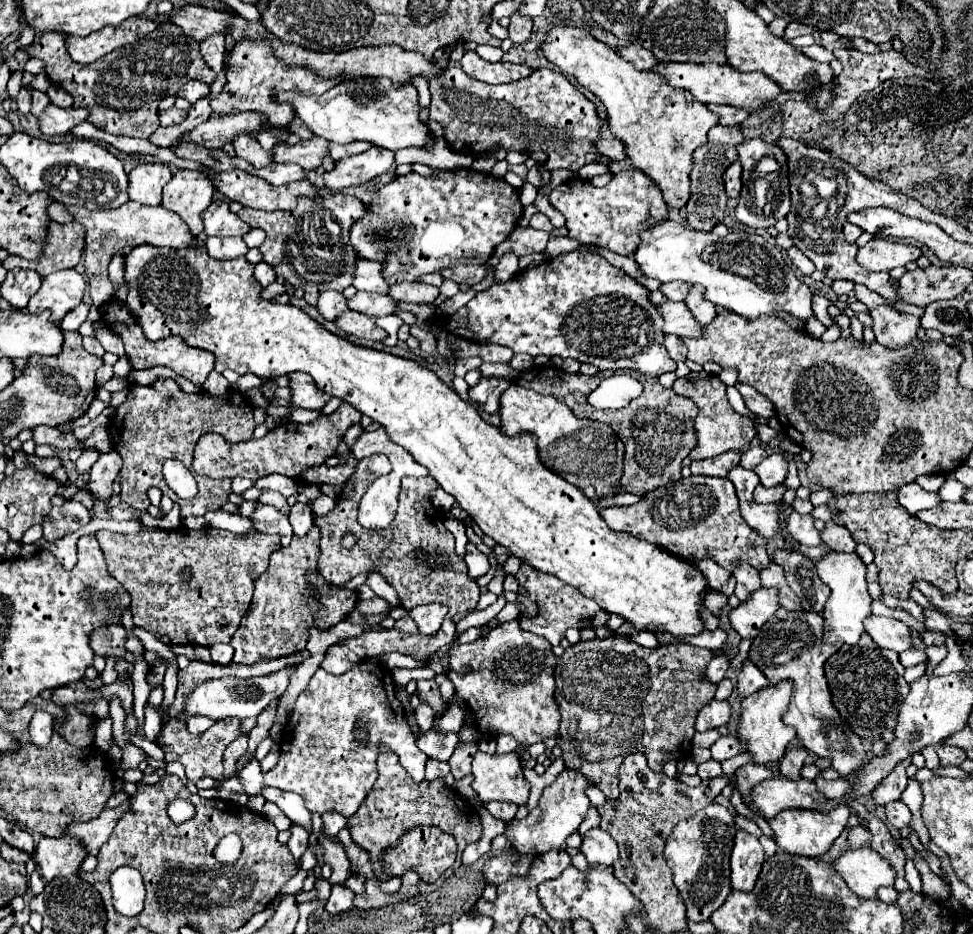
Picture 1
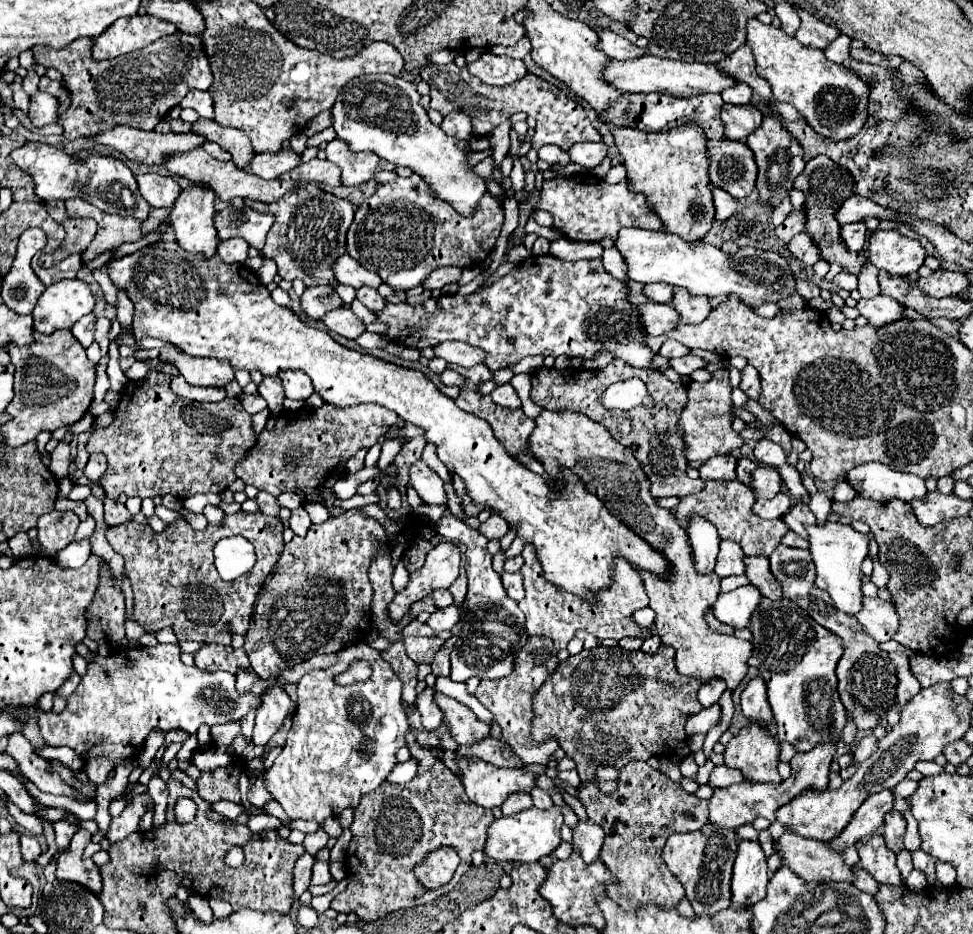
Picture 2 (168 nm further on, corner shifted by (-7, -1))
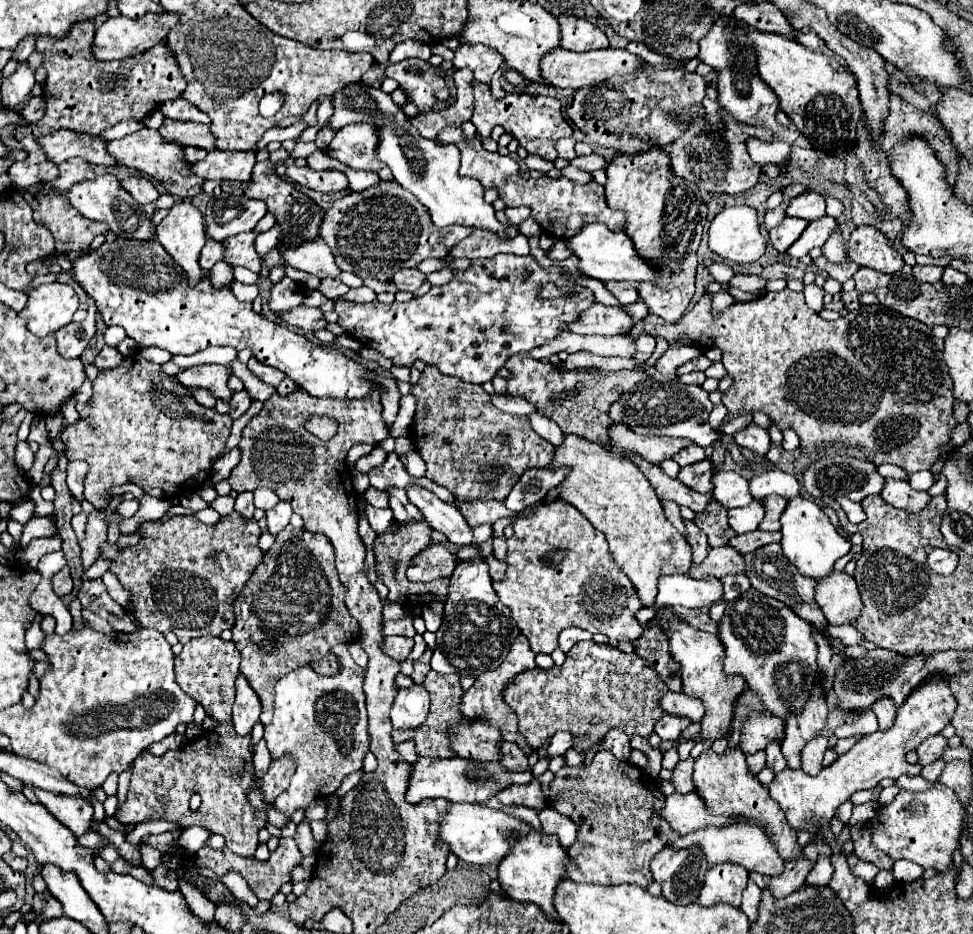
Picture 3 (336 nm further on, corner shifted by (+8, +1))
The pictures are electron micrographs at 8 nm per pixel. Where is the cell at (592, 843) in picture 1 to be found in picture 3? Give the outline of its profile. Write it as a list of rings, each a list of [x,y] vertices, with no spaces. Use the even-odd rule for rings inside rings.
[[[553,807],[541,809],[539,811],[539,821],[541,821],[543,831],[547,835],[559,837],[559,841],[561,841],[563,847],[569,847],[577,839],[577,825],[569,817],[557,813]]]

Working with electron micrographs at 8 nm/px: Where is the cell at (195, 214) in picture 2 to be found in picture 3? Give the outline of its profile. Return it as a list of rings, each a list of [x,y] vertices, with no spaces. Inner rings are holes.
[[[177,201],[155,229],[159,243],[187,271],[191,285],[195,285],[205,273],[199,265],[199,255],[207,243],[199,209],[189,201]]]

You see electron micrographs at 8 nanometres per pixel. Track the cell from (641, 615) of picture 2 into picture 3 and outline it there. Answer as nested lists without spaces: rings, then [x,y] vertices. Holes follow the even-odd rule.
[[[665,575],[659,581],[659,595],[656,597],[653,607],[643,607],[637,611],[635,619],[642,625],[647,624],[655,617],[659,607],[665,605],[681,605],[691,609],[711,607],[713,603],[723,599],[723,583],[717,577],[707,579],[691,579],[685,575]]]

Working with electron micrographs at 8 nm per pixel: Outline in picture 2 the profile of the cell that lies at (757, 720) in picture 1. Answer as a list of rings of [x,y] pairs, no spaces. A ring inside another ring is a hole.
[[[748,723],[726,745],[724,765],[742,771],[744,779],[752,783],[782,783],[776,769],[778,753],[778,741],[766,735],[762,725]]]

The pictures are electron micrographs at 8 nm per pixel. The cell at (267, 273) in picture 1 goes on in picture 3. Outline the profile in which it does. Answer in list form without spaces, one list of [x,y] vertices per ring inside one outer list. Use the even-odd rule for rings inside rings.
[[[235,193],[229,197],[211,197],[205,211],[207,235],[213,241],[225,241],[241,231],[251,231],[265,213],[267,205],[257,199],[237,197]]]

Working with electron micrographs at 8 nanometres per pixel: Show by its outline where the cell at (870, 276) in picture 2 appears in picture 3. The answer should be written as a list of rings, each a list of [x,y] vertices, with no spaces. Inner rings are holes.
[[[833,233],[833,237],[825,243],[823,247],[823,255],[831,261],[831,263],[849,263],[849,255],[845,251],[845,243],[841,233]]]

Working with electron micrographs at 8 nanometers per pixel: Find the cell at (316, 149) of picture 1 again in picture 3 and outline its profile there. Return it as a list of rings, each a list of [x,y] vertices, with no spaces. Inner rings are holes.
[[[215,149],[207,153],[207,157],[195,163],[191,169],[203,179],[239,179],[249,181],[255,167],[255,153],[241,151],[241,153],[225,153]]]

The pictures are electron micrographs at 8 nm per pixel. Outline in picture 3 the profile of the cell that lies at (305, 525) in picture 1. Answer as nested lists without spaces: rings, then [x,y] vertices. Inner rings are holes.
[[[279,503],[275,509],[267,511],[267,527],[269,527],[269,533],[271,535],[277,535],[279,531],[283,531],[289,525],[291,515],[293,515],[293,511],[291,511],[291,505],[289,503]]]

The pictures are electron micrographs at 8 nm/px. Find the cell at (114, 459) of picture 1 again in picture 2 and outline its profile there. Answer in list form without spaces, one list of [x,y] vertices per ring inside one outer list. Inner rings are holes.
[[[106,499],[104,501],[104,519],[106,519],[108,527],[116,527],[116,525],[122,525],[124,521],[130,521],[132,515],[128,513],[128,509],[122,503]]]

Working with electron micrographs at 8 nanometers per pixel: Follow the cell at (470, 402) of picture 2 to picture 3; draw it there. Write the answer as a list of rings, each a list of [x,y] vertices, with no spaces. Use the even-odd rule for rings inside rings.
[[[427,365],[411,393],[417,397],[417,411],[411,423],[411,439],[417,441],[419,453],[427,463],[427,477],[447,487],[457,497],[457,501],[501,501],[509,495],[511,487],[519,481],[525,469],[547,467],[553,459],[553,445],[531,429],[529,419],[493,409],[489,395],[483,391],[481,385],[463,383],[461,379],[447,377],[441,371],[437,371],[437,367]]]

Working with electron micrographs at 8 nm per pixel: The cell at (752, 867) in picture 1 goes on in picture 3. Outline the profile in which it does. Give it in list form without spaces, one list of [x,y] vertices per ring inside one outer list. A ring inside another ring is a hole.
[[[719,863],[705,875],[705,885],[699,893],[699,903],[709,907],[727,903],[733,907],[741,905],[741,893],[747,887],[749,871],[737,863]]]

